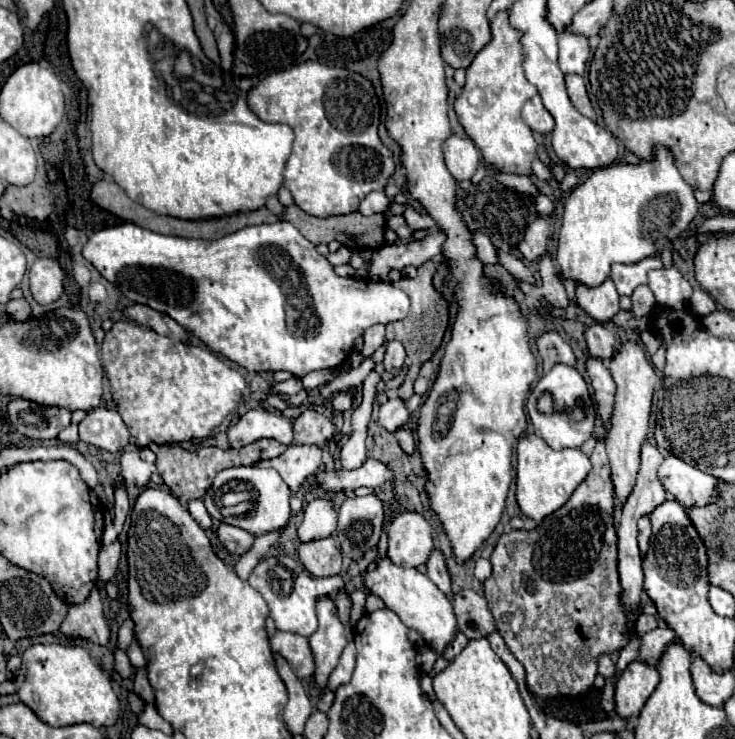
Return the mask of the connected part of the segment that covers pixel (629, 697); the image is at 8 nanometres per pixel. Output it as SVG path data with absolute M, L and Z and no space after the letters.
M639 661L629 663L615 685L615 713L621 719L639 715L657 683L659 673L655 667L647 667Z

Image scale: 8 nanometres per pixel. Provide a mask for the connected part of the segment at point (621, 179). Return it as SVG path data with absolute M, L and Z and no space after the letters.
M665 145L655 147L651 161L639 161L637 165L613 163L609 167L595 169L585 183L577 185L571 191L565 203L563 227L559 233L555 257L559 273L565 279L587 283L587 287L595 287L595 283L603 283L603 279L609 277L613 263L639 263L645 257L659 255L675 237L679 237L689 227L697 211L699 203L693 195L693 187L685 183L685 179L679 175L673 161L673 153Z

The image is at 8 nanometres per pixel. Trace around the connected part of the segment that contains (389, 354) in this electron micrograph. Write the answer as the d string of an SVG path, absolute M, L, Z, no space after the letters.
M387 341L387 351L385 351L385 371L401 371L405 363L405 349L399 341Z

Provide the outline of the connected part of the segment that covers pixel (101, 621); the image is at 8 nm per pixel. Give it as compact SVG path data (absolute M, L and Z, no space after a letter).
M97 587L91 589L85 603L69 605L67 617L63 619L59 631L67 637L71 637L71 635L83 637L83 639L91 639L93 643L99 643L99 645L105 645L109 641L111 633L105 623L103 603L101 603Z

